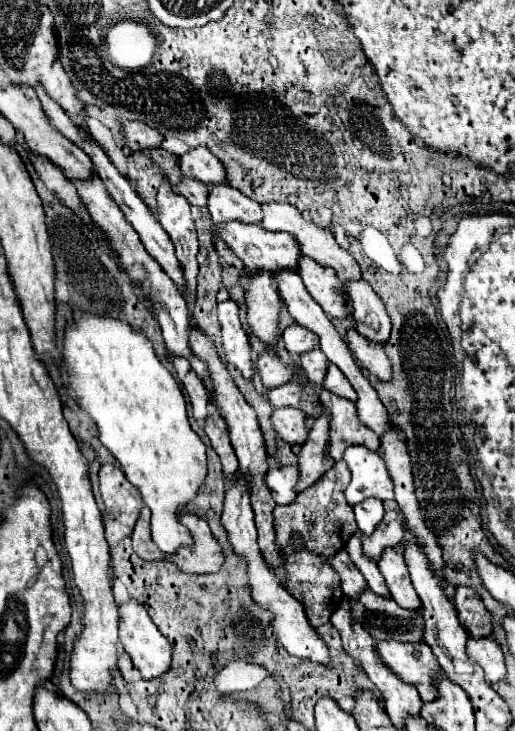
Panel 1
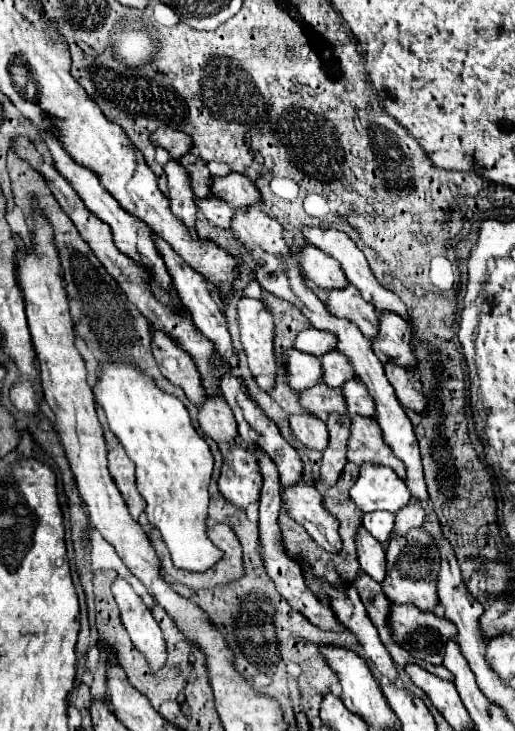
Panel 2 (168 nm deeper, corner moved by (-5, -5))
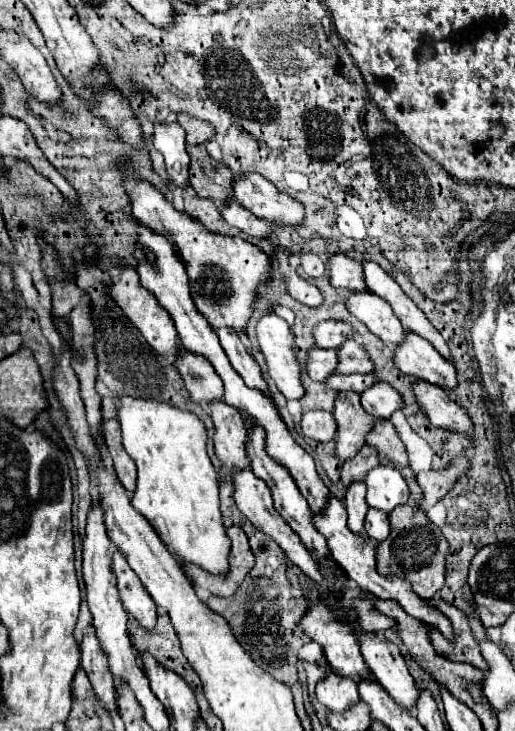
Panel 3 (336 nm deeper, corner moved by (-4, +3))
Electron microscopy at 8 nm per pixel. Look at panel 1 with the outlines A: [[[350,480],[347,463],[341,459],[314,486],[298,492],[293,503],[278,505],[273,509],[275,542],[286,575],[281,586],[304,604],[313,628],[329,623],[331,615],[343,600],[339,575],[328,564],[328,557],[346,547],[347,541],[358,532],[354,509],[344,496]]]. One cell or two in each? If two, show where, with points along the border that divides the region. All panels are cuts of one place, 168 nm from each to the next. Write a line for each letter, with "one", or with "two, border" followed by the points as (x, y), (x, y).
A: one

